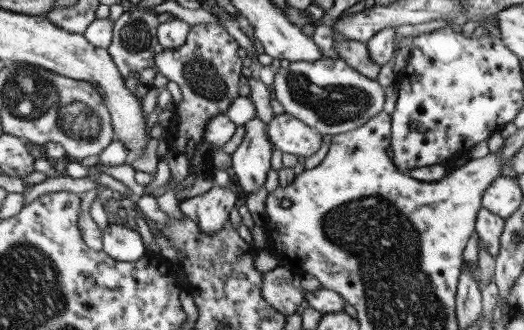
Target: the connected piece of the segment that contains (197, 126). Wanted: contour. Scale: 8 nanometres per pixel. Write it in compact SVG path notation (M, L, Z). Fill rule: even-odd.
M199 23L189 27L185 42L179 48L158 49L154 54L154 67L165 78L175 82L182 99L175 105L175 114L164 130L168 150L183 154L191 160L195 150L203 143L203 131L210 116L226 112L238 97L241 59L237 57L238 44L225 28L216 23Z

